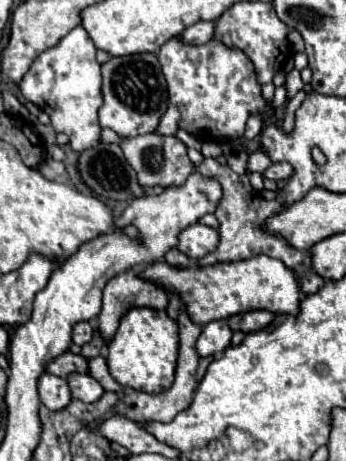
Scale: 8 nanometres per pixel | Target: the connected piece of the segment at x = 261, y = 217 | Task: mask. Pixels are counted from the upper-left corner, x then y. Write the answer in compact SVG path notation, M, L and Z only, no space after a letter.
M204 159L200 167L196 167L198 173L202 175L208 175L208 177L214 177L220 181L222 185L222 201L216 209L216 219L220 221L220 227L218 227L218 233L220 233L220 243L218 243L218 249L214 253L208 253L206 257L202 257L198 263L200 265L212 265L212 263L220 263L220 261L240 261L240 259L248 259L248 257L254 257L254 255L268 255L268 257L276 257L280 259L288 269L292 269L296 275L312 269L312 261L310 261L310 251L300 251L300 249L294 249L284 237L280 235L272 235L264 229L266 225L266 219L278 215L282 209L286 209L286 205L280 201L280 199L274 199L274 201L268 201L264 199L261 194L254 193L252 187L250 187L250 181L248 181L248 175L238 175L234 173L230 167L224 167L220 165L216 159Z

